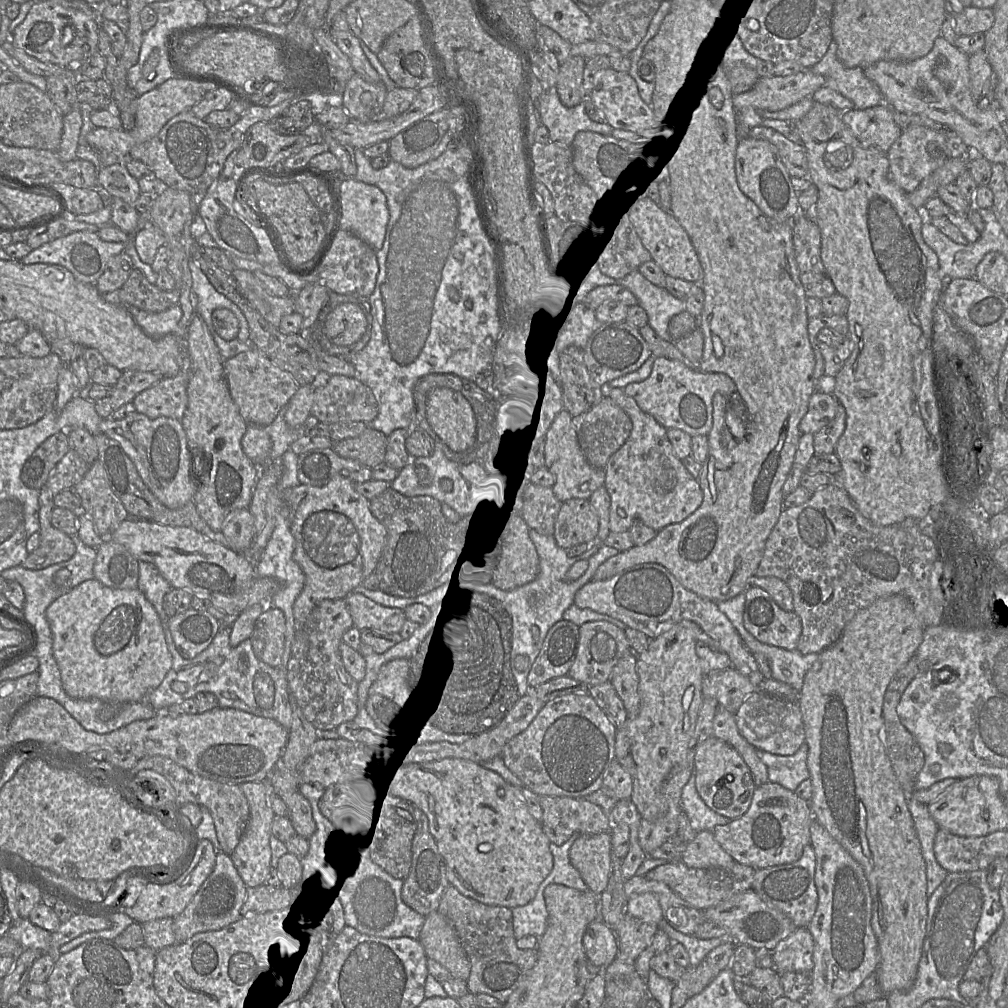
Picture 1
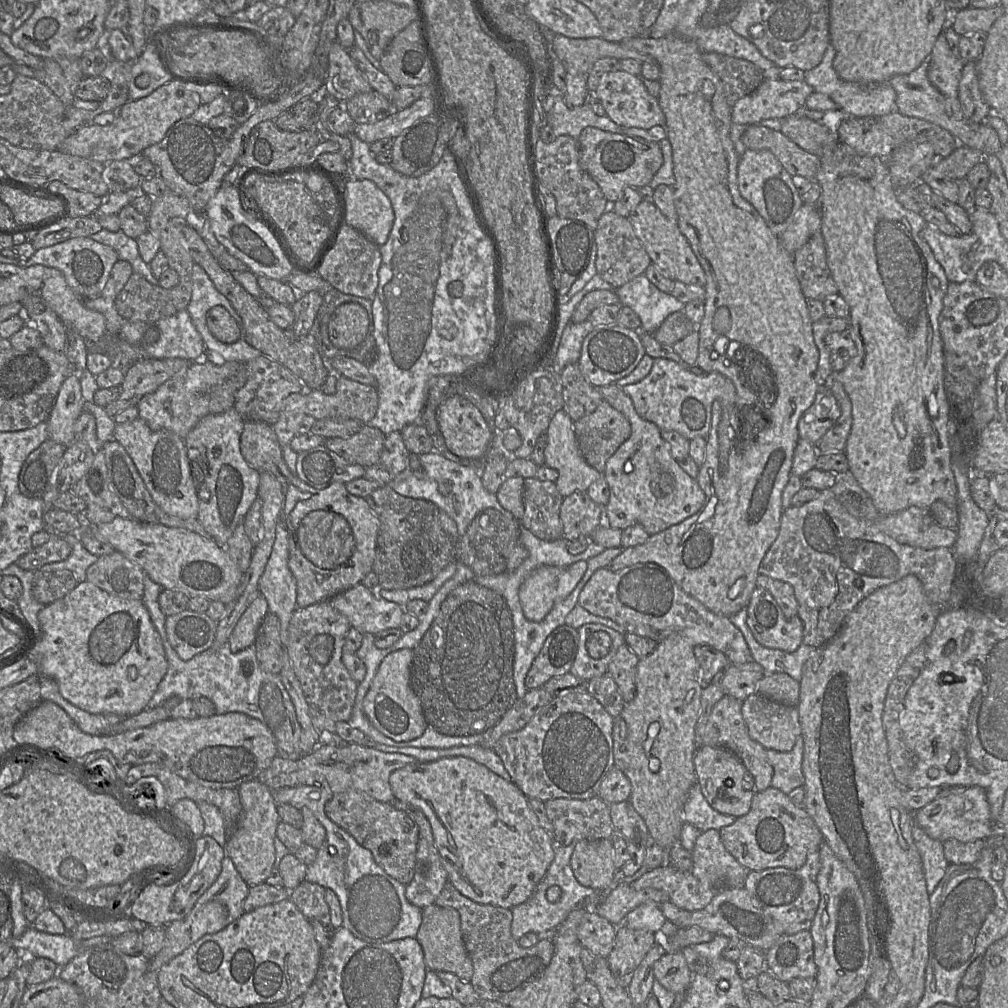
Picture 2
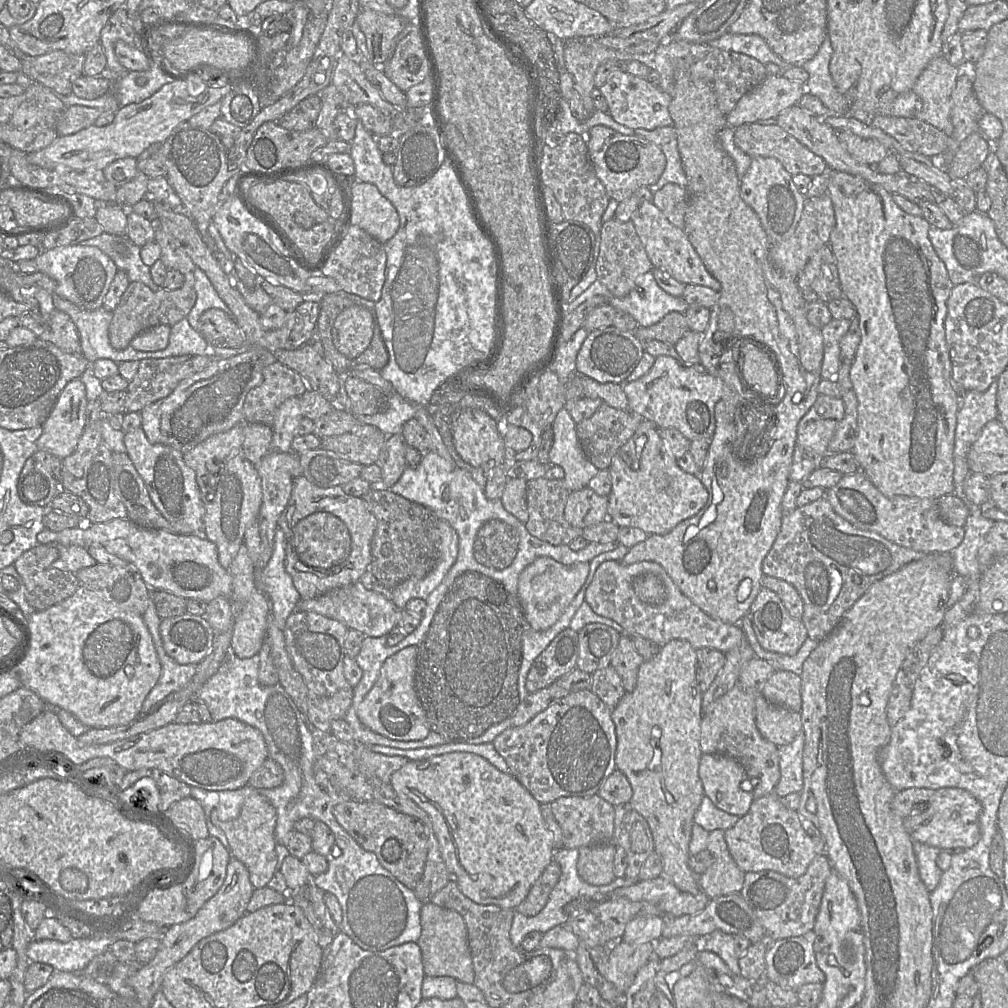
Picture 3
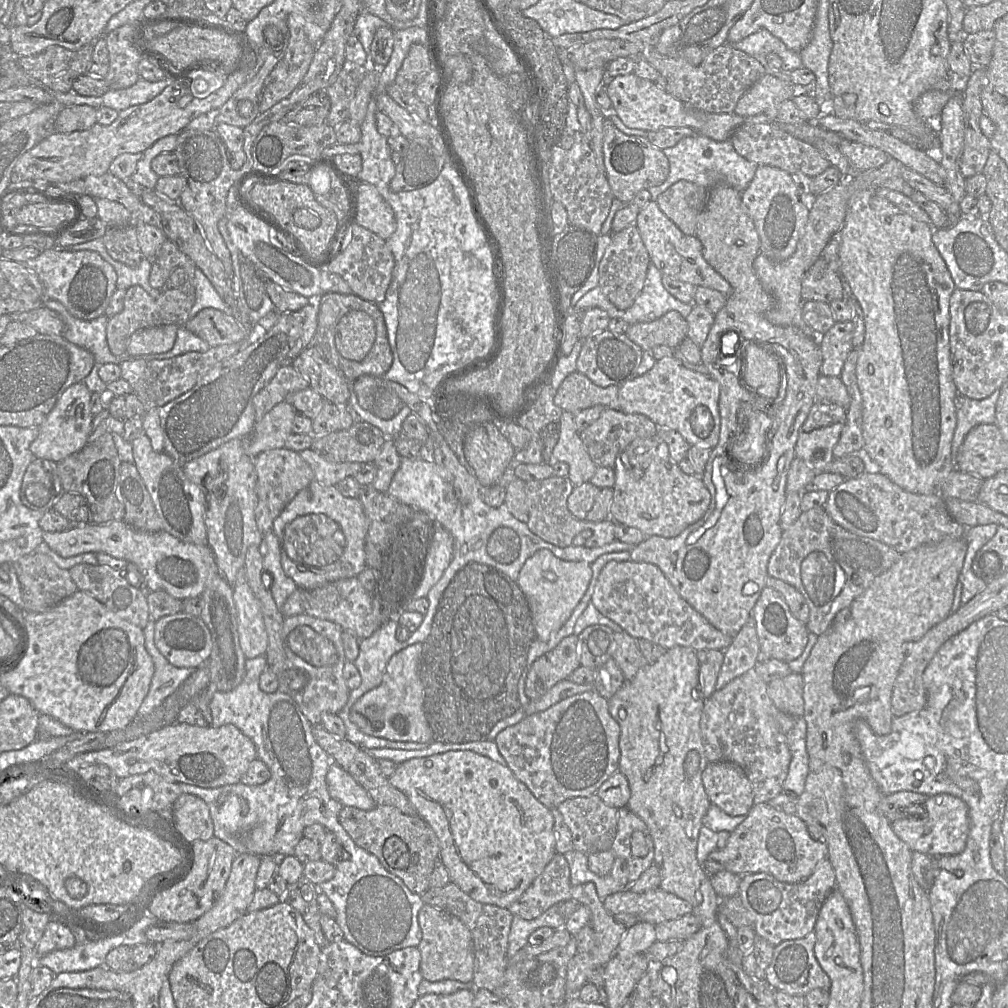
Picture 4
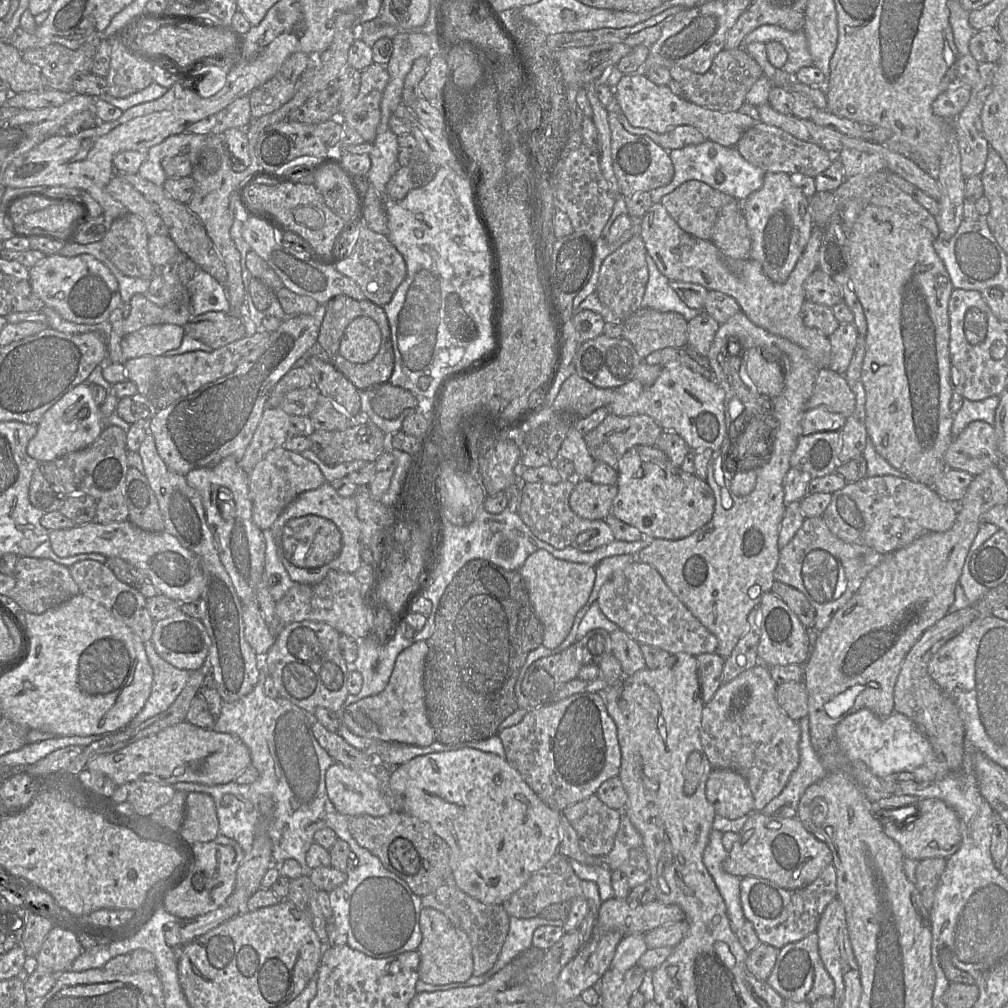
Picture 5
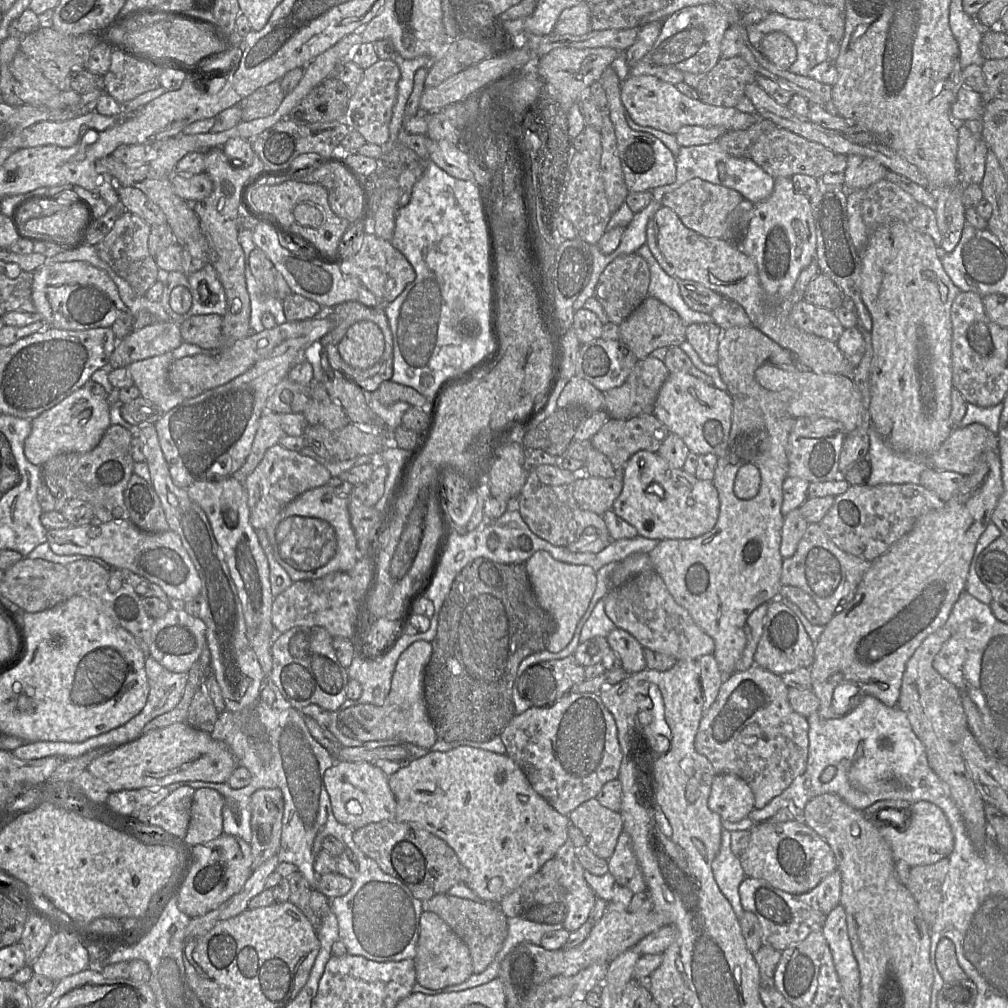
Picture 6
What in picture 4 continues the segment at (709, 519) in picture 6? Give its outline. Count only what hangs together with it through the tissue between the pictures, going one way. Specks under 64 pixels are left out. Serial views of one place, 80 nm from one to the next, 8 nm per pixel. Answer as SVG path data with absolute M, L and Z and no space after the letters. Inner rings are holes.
M657 435L632 441L617 456L613 470L615 484L609 519L637 528L646 537L676 537L709 509L711 495L701 476L684 473L670 457L667 444Z

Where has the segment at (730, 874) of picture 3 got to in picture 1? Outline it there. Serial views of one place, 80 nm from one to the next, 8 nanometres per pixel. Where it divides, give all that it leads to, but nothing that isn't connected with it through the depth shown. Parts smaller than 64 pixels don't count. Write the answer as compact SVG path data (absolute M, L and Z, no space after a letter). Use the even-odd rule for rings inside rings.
M709 830L696 833L695 838L683 846L680 860L687 867L696 869L724 868L735 863Z

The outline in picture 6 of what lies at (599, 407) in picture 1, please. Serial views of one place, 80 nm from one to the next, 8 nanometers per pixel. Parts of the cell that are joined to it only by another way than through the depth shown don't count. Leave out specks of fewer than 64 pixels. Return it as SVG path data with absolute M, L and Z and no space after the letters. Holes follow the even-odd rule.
M643 414L627 419L609 418L600 430L590 439L590 444L609 458L613 467L621 474L629 458L640 450L658 452L662 441L670 432L652 414Z

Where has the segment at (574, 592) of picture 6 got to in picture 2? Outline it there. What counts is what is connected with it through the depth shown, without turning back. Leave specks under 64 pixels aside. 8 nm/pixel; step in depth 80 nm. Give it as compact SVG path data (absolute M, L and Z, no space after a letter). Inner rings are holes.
M587 561L567 568L541 565L533 570L519 589L524 616L533 622L542 621L558 601L574 590L586 570Z

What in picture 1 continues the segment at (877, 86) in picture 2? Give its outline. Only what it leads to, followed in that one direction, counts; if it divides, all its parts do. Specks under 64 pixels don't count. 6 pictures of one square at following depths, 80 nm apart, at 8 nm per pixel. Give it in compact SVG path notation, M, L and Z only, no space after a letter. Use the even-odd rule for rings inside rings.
M832 40L823 58L811 70L825 78L825 86L842 94L856 109L885 104L876 85L868 79L862 67L847 68L837 57L837 43Z

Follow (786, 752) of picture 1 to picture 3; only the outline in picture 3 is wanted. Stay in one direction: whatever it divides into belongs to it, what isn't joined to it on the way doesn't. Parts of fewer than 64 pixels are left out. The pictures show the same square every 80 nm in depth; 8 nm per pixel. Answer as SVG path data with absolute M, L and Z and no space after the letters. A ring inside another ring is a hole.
M756 695L756 726L761 735L777 747L790 744L803 729L801 713L770 703Z

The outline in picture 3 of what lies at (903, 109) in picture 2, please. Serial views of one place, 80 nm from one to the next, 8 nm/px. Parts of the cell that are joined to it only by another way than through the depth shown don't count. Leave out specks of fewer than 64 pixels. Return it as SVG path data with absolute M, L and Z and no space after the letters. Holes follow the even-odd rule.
M940 54L928 63L911 90L922 100L922 108L916 117L935 126L949 137L953 132L953 124L950 116L951 97L960 73L961 68L951 65L947 57L944 54Z

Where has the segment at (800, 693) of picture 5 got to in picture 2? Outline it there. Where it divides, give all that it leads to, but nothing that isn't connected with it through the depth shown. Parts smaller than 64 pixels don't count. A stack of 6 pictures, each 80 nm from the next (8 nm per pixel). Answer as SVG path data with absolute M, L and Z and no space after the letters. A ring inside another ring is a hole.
M766 674L757 685L757 693L776 702L798 707L800 686L800 682L788 674Z

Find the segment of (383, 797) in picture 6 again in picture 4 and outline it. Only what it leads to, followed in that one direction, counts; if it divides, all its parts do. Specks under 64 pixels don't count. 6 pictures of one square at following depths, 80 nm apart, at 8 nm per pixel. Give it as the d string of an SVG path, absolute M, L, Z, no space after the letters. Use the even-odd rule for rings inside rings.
M332 762L326 775L328 792L343 806L372 810L377 804L367 791L342 767Z

